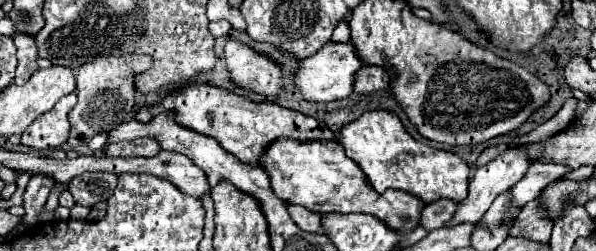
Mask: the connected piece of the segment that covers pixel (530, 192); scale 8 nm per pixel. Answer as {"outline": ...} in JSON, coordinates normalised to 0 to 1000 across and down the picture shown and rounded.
{"outline":[[[893,645],[886,685],[872,725],[866,725],[856,765],[859,765],[859,821],[876,829],[883,805],[896,797],[923,725],[943,709],[953,685],[950,661],[940,653],[913,653],[913,645]]]}

